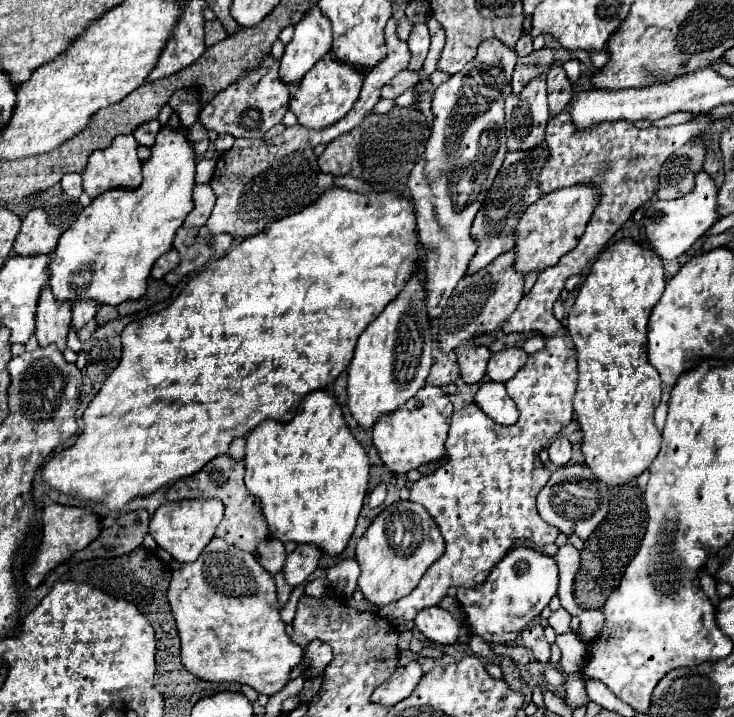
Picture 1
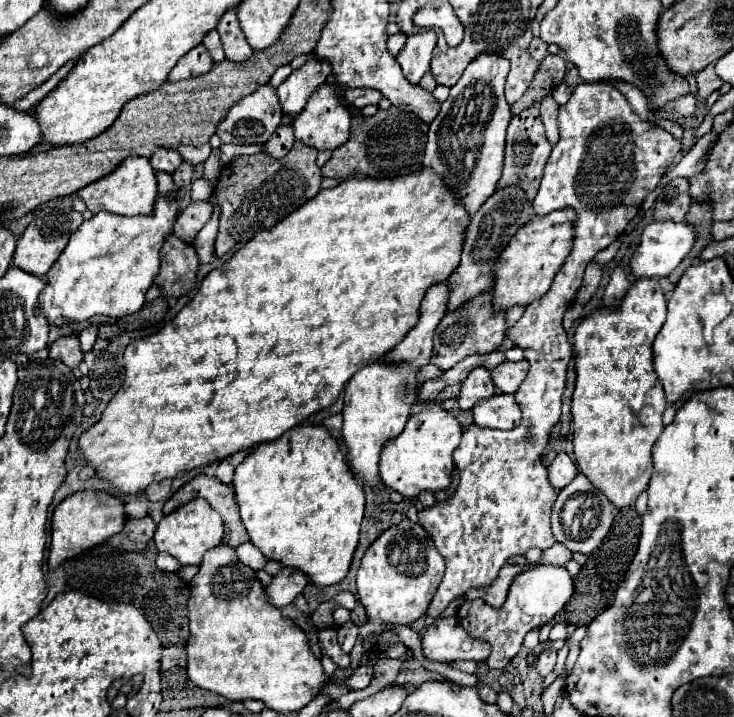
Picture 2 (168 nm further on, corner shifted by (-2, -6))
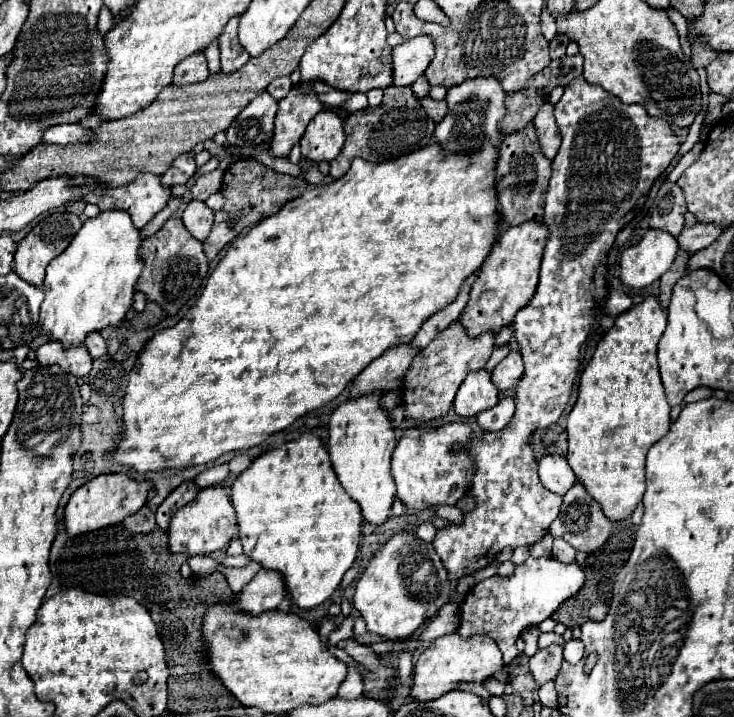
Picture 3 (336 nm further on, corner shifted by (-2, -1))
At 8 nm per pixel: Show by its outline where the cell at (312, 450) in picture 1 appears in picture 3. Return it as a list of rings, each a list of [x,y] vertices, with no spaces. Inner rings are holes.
[[[306,433],[294,441],[284,443],[278,449],[262,453],[246,471],[242,471],[234,479],[230,497],[238,515],[244,553],[250,559],[262,563],[262,567],[280,571],[286,577],[284,581],[288,593],[298,607],[312,609],[330,599],[344,573],[354,565],[360,545],[362,511],[358,509],[356,501],[342,489],[330,465],[330,455],[322,439]]]

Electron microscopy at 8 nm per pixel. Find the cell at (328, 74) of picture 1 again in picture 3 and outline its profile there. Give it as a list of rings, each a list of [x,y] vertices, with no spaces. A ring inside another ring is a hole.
[[[322,109],[318,117],[310,121],[306,135],[302,135],[300,141],[302,155],[314,163],[332,161],[340,153],[344,139],[346,133],[344,133],[342,119],[334,111]]]

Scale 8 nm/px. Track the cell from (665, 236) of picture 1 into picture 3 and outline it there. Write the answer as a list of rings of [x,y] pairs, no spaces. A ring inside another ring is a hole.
[[[648,229],[646,235],[622,253],[620,279],[622,283],[644,289],[660,279],[678,253],[678,239],[662,229]]]

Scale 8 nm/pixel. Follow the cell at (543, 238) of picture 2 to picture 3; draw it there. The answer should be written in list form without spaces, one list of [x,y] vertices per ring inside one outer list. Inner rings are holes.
[[[526,221],[504,231],[504,237],[500,237],[486,257],[480,275],[472,285],[470,301],[462,311],[460,321],[468,335],[476,337],[484,331],[500,331],[504,325],[510,325],[516,311],[532,299],[538,285],[538,269],[548,237],[550,229],[546,229],[546,225],[540,221]]]

